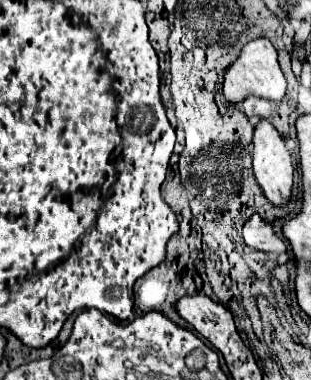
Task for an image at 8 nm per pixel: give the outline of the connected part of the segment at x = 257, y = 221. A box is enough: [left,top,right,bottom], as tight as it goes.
[243,215,287,253]

